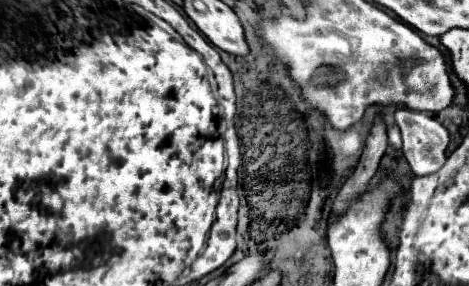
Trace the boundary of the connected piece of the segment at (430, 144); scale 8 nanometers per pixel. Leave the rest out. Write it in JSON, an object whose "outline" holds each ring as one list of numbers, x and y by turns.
{"outline":[[398,109,396,123,402,133,402,153,408,161,408,165,412,167,414,175,430,175,432,171,438,171,446,161,446,147,450,143,448,131,434,117,424,115,420,111]]}

